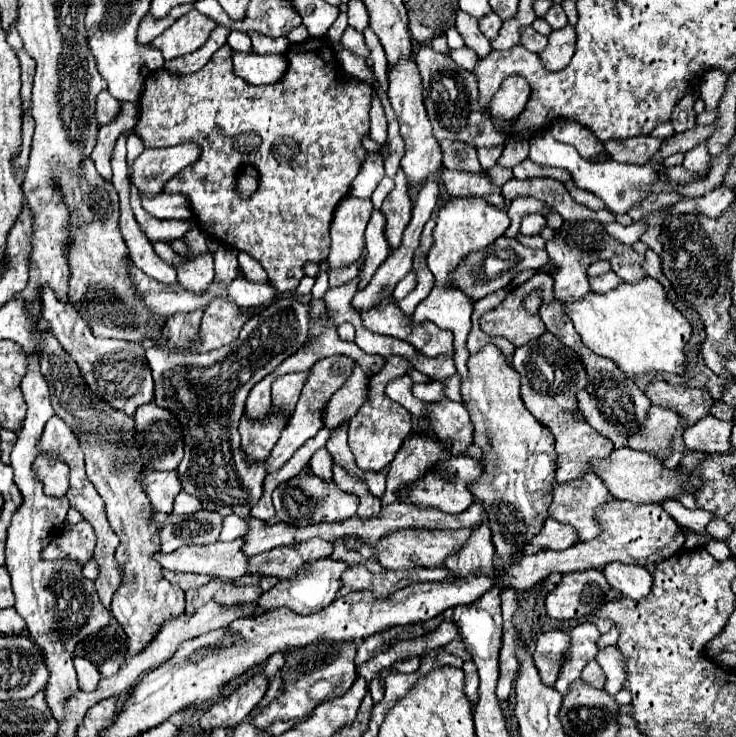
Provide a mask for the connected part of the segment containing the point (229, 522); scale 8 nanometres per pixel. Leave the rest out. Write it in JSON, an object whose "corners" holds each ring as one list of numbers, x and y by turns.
{"corners":[[231,514,223,519,219,540,223,542,241,538,248,532,248,524,245,518]]}

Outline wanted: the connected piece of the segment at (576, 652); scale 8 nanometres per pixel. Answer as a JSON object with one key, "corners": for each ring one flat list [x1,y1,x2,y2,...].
{"corners":[[584,622,584,624,578,624,576,628,570,628,568,636,570,636,570,646,564,656,558,680,554,684,554,688,560,694,568,692,568,686,580,678,584,666,590,660,594,660,594,656,598,654,596,640,600,638,600,632,592,622]]}

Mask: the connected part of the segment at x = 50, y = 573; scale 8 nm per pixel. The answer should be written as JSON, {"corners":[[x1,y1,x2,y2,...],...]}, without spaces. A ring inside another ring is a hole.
{"corners":[[38,354,26,358,26,376,22,378,22,392,28,404,28,414,24,428,18,434,18,440,12,450,12,470,14,482,22,492,22,504,12,516,6,540,6,568,12,576,12,588,16,596,16,610,26,620,30,638,40,646,46,658,46,668,50,678,44,686,46,704,52,710,56,720,64,720,64,700,68,700,78,690,76,672,72,666,72,652,80,640,94,634,94,630,104,628,110,622,110,612,102,608,100,598,94,588,94,580,82,576,82,566,72,560,54,560,46,562,42,550,54,540,52,534,62,528,66,512,70,508,68,498,52,498,42,492,40,480,32,470,34,458,40,454,38,440,42,436,44,424,54,416,48,396,48,384,40,374]]}

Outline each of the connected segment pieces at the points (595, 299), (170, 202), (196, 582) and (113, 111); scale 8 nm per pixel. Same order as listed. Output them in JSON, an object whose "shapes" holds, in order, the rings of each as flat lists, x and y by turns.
{"shapes":[[[650,276,640,282,622,282,606,294,588,292,582,300,564,304,566,316,572,320,582,342,598,356,610,358,628,376,672,372,684,374,684,344,692,334,688,320,668,302,662,284]],[[140,192,140,200,142,200,142,208,156,216,156,218,178,218,178,220,188,220,192,216,190,204,186,196,180,194,168,194,168,192,160,192,154,198,146,198]],[[164,570,164,576,168,582,178,584,182,590,190,590,190,588,200,588,204,584,208,584,212,578,210,576,200,576,200,574,174,574]],[[100,92,96,100,96,118,100,124,110,124,120,114,120,102,110,92]]]}

